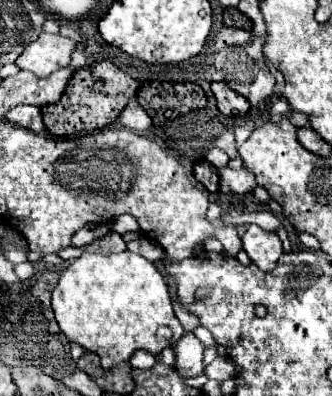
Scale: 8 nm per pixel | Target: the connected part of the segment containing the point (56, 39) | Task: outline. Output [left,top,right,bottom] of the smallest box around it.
[16,33,76,77]

